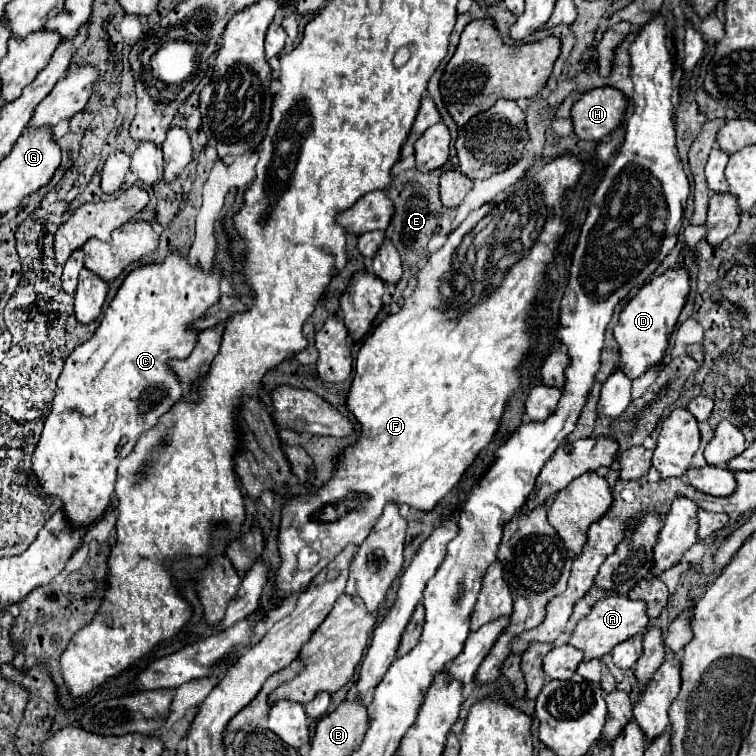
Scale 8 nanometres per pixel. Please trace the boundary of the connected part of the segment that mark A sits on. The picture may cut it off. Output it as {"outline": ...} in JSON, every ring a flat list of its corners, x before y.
{"outline":[[609,595,609,597,601,599,601,601,597,601,593,605,591,613,577,623,577,627,575,627,575,631,573,631,571,639,569,639,569,645,581,649,583,655,585,655,583,657,585,661,603,657,607,653,611,653,615,645,619,645,619,643,635,637,635,635,643,635,649,629,651,619,649,619,645,609,647,607,641,601,633,601,633,599,621,597,621,595]]}

